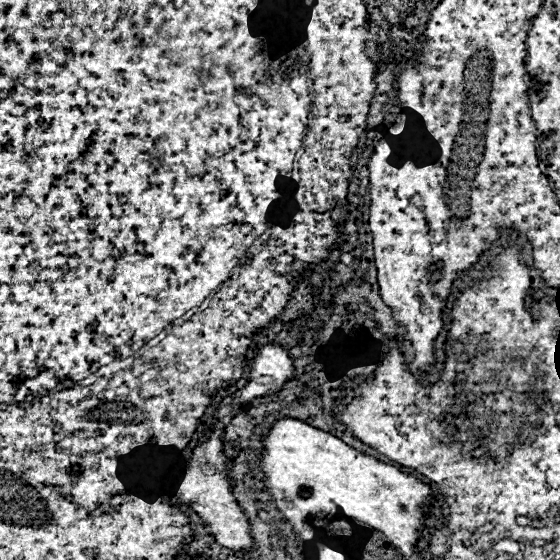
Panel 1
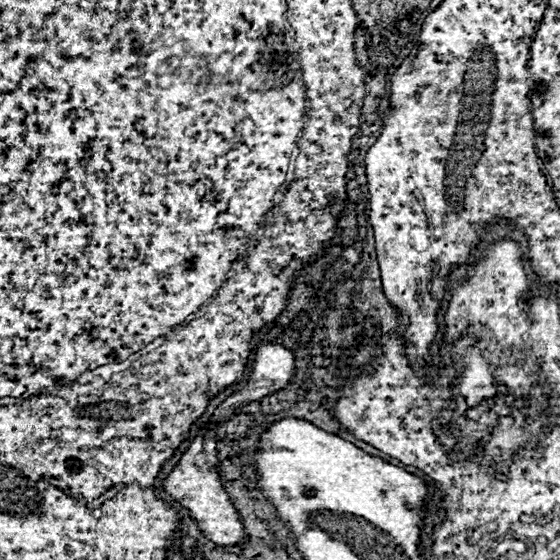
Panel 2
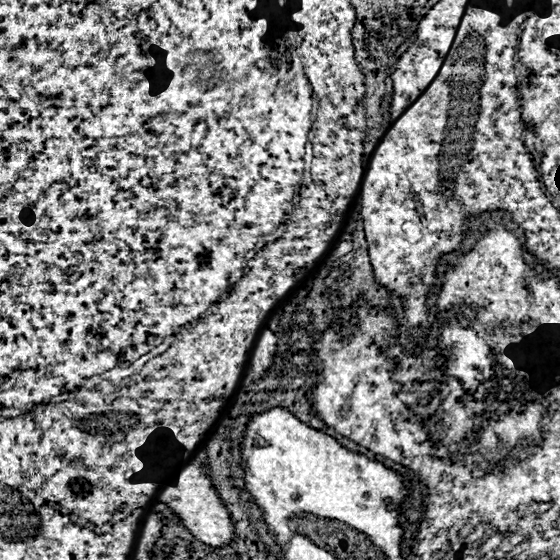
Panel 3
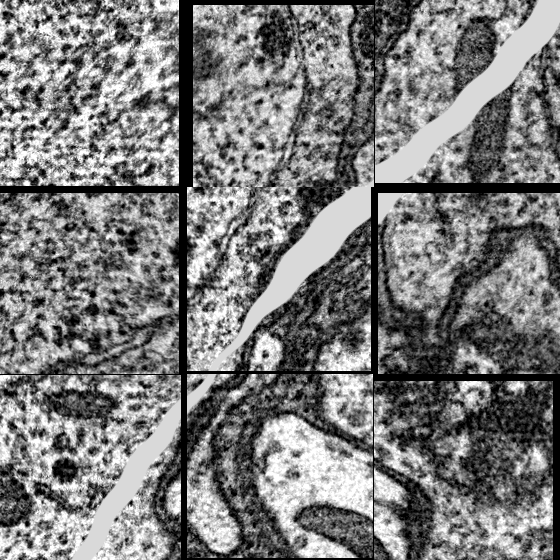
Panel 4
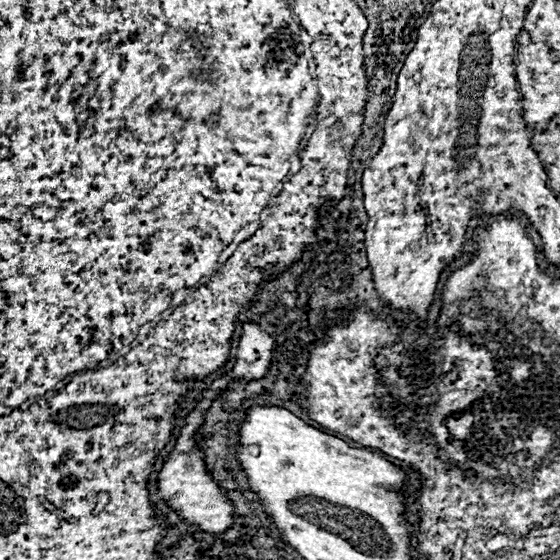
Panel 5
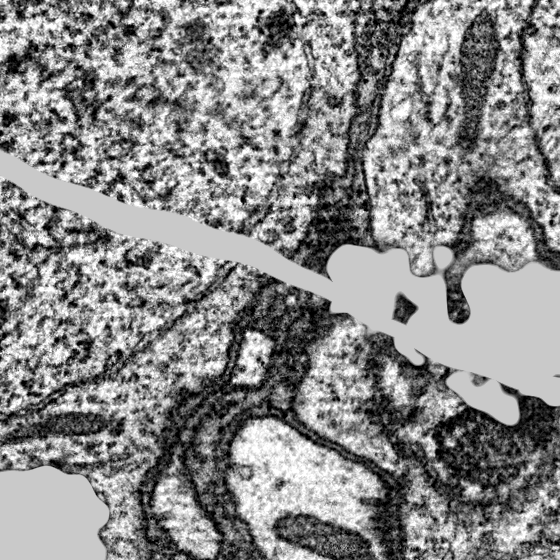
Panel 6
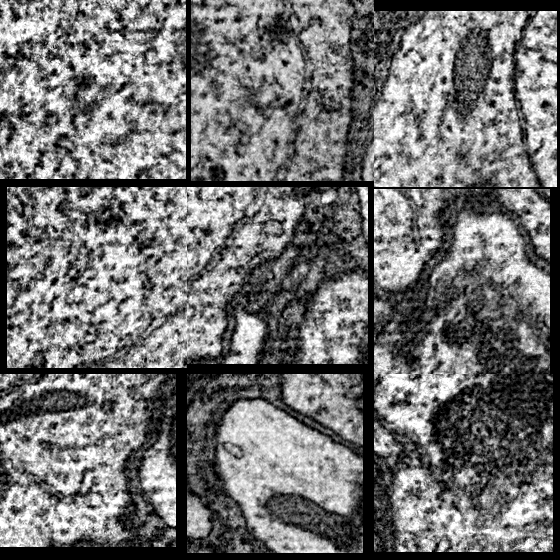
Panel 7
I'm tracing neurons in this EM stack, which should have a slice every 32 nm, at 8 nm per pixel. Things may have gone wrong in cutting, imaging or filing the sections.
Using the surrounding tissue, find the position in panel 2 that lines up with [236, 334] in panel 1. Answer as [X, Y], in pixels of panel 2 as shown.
[239, 339]

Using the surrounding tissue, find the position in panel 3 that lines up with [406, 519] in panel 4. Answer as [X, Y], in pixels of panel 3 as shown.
[394, 509]

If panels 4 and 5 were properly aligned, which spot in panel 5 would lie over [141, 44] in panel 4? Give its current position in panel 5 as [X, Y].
[154, 46]

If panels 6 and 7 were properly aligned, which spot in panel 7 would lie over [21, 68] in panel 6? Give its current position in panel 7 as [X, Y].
[17, 67]

